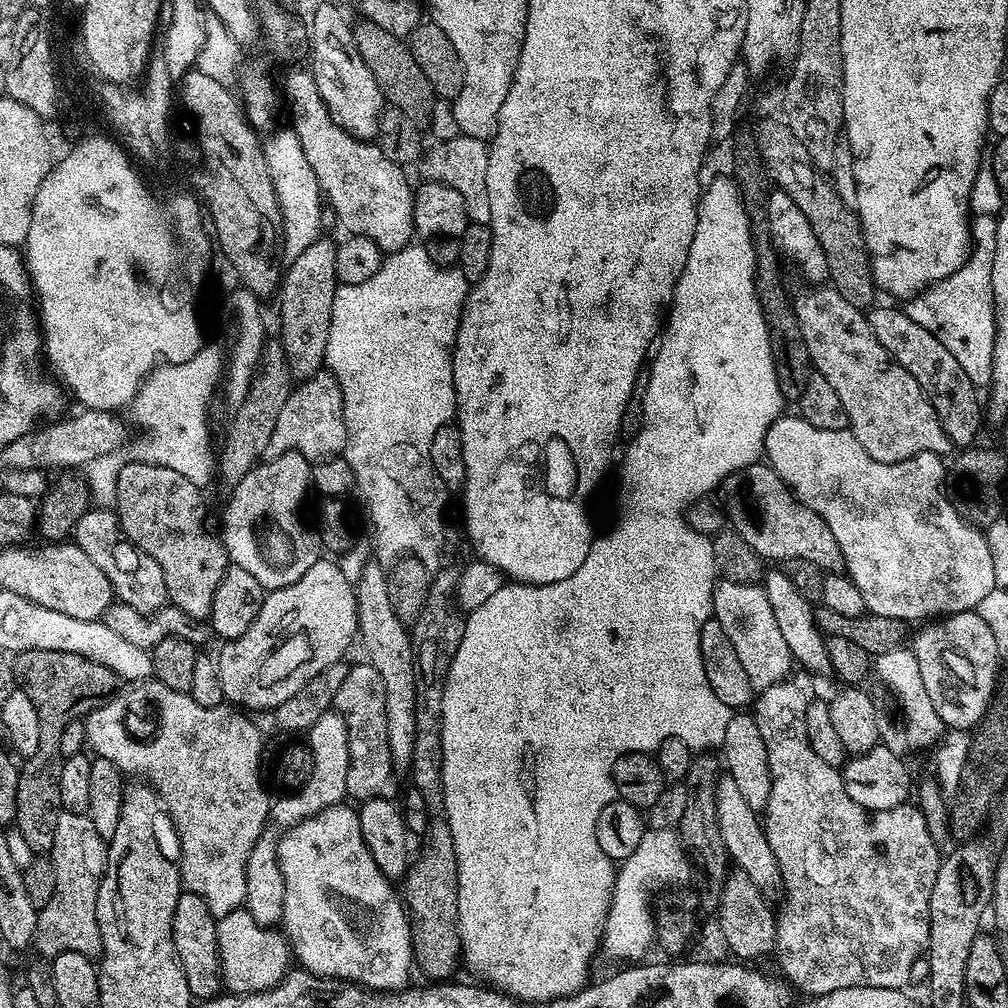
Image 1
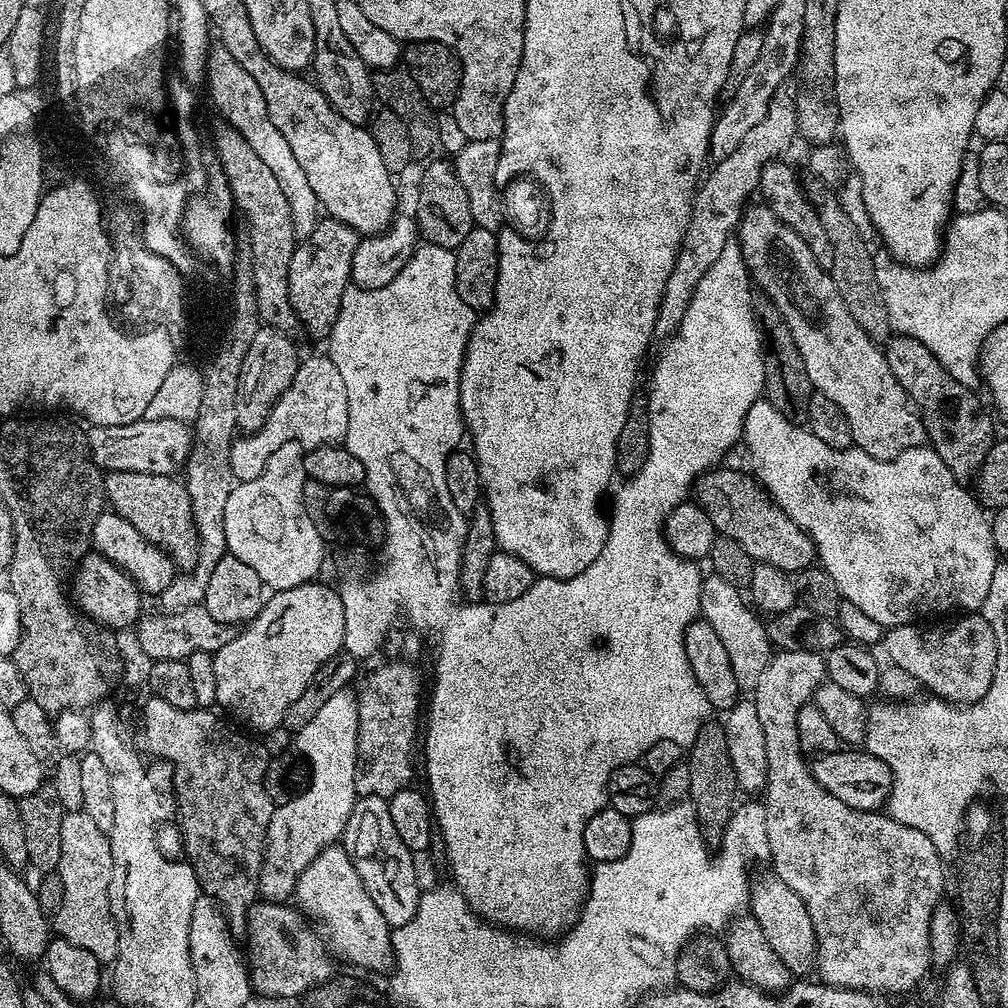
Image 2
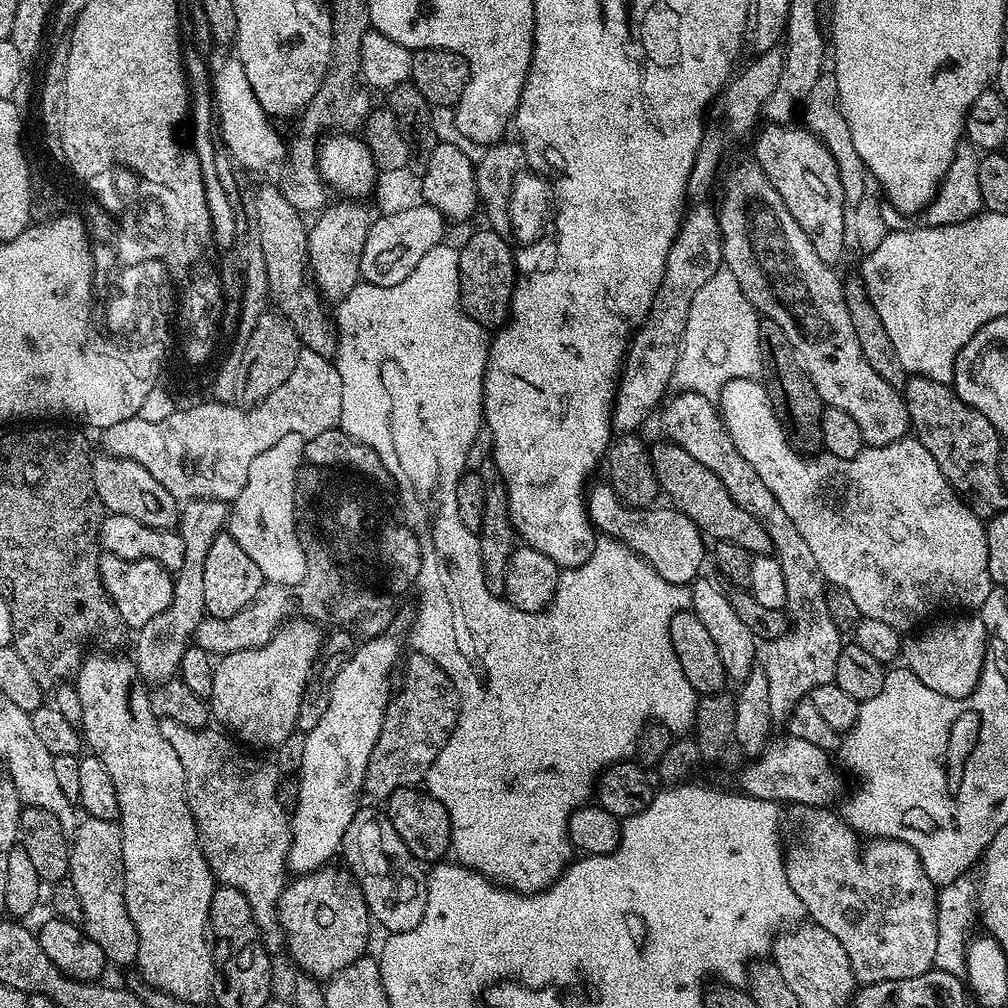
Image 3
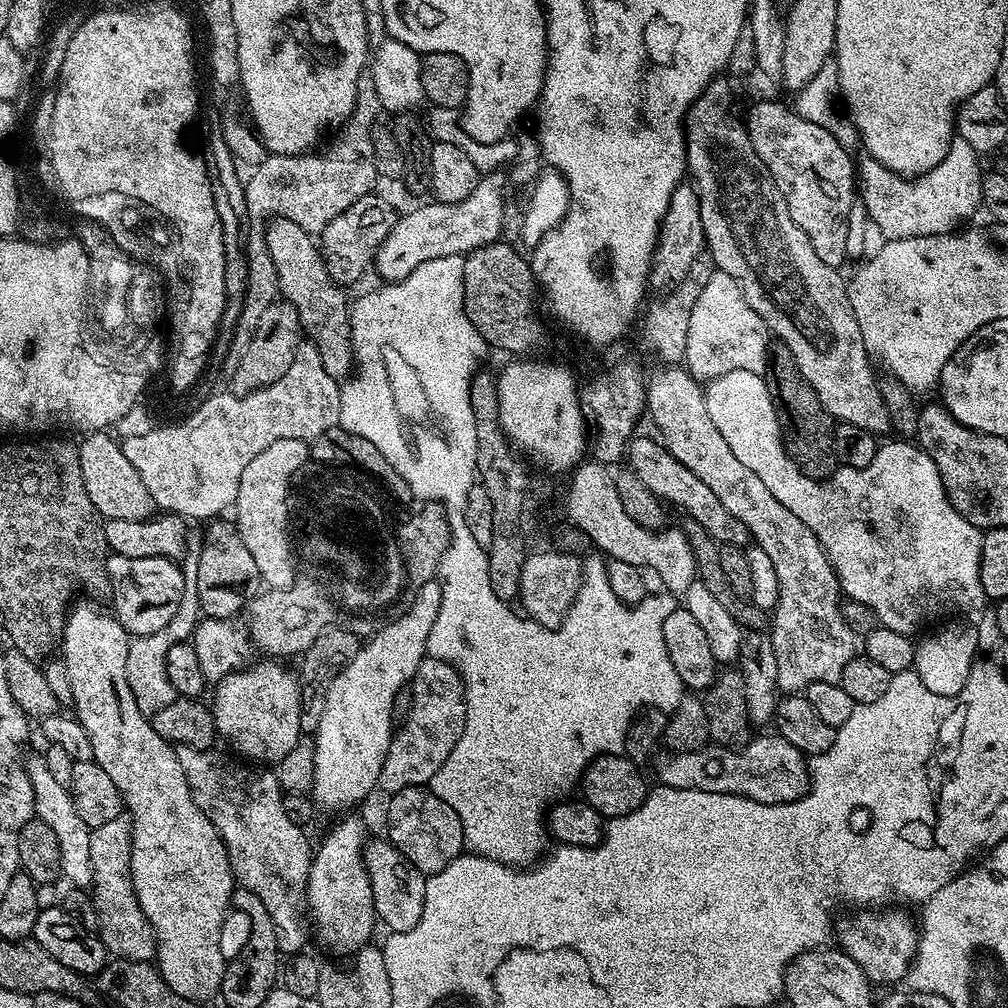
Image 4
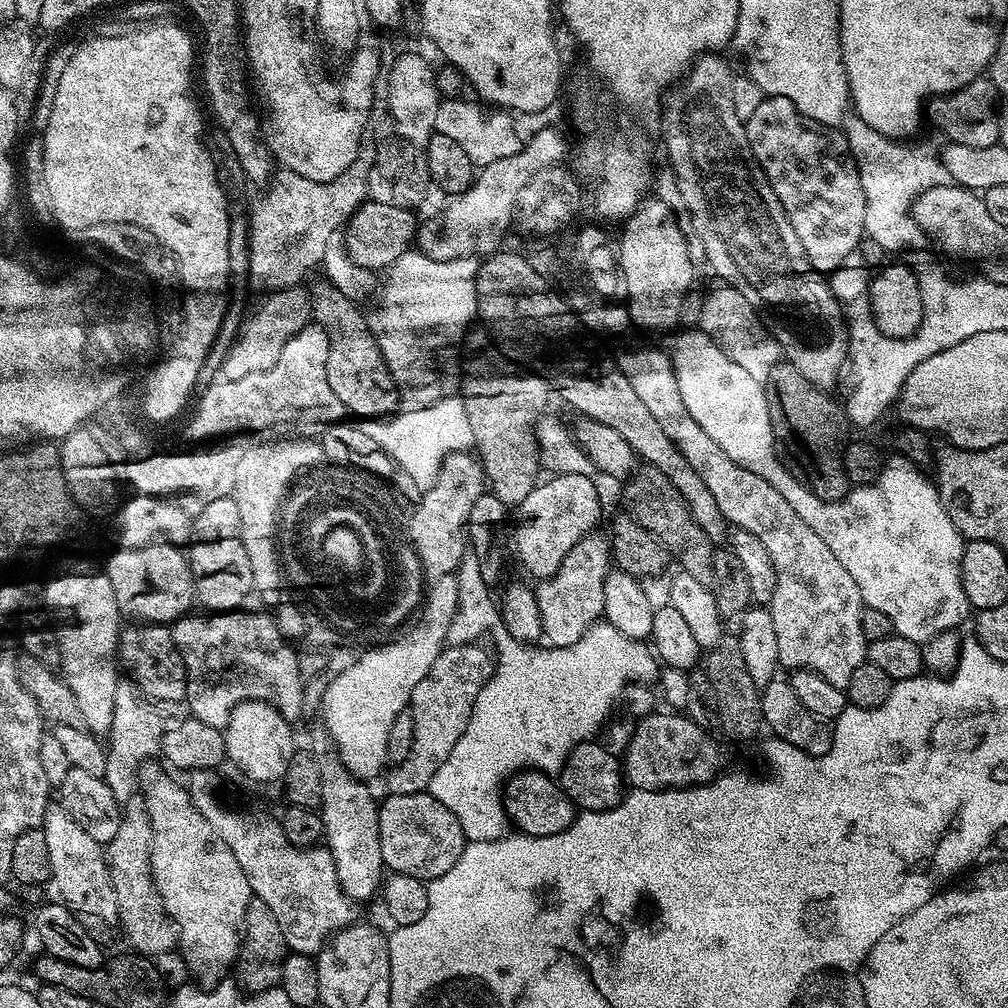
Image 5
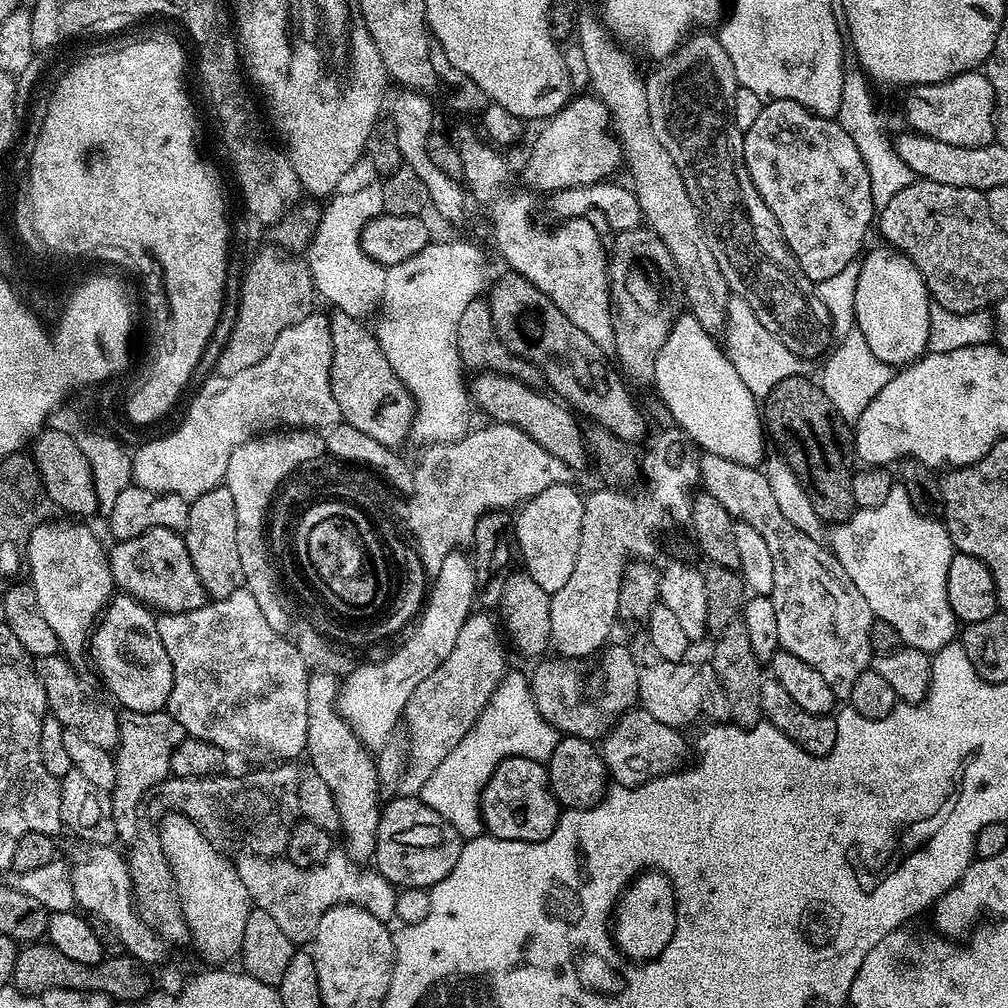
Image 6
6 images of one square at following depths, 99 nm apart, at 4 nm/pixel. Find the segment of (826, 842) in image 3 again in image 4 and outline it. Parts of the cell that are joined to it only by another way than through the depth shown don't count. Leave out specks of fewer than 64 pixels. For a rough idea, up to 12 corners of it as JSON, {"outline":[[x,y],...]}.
{"outline":[[896,906],[834,930],[873,985],[903,981],[918,924]]}

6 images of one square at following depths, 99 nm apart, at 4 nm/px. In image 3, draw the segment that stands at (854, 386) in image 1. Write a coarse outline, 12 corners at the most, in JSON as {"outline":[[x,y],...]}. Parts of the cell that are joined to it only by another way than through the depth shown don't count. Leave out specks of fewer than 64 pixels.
{"outline":[[755,162],[718,203],[723,267],[867,447],[910,432],[845,281]]}

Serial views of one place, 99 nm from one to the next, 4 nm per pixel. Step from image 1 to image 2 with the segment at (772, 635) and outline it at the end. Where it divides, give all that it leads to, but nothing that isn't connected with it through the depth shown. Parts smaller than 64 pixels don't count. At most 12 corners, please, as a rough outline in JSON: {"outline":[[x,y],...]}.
{"outline":[[726,578],[701,579],[714,626],[741,693],[774,655],[765,621]]}

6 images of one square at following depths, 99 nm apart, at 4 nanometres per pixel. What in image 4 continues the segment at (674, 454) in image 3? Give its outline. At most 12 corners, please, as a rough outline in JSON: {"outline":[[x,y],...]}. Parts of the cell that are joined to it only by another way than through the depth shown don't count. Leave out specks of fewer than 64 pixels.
{"outline":[[634,435],[626,464],[719,545],[750,537],[718,494],[659,439]]}

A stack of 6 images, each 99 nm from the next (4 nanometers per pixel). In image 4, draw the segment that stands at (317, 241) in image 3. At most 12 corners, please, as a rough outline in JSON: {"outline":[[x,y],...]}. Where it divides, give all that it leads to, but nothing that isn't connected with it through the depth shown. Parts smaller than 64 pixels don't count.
{"outline":[[358,198],[318,236],[335,284],[369,271],[398,213]]}

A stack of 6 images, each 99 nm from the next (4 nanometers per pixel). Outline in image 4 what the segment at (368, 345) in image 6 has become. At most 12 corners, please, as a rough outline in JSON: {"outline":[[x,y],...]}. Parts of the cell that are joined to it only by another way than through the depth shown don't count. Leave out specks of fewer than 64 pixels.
{"outline":[[285,216],[264,237],[280,296],[337,382],[354,368],[350,300],[313,233]]}

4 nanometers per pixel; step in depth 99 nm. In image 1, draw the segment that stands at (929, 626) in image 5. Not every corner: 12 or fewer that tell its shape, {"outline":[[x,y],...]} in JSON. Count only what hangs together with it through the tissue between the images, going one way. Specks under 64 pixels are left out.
{"outline":[[799,415],[763,455],[874,615],[979,609],[987,535],[933,452],[878,462]]}

